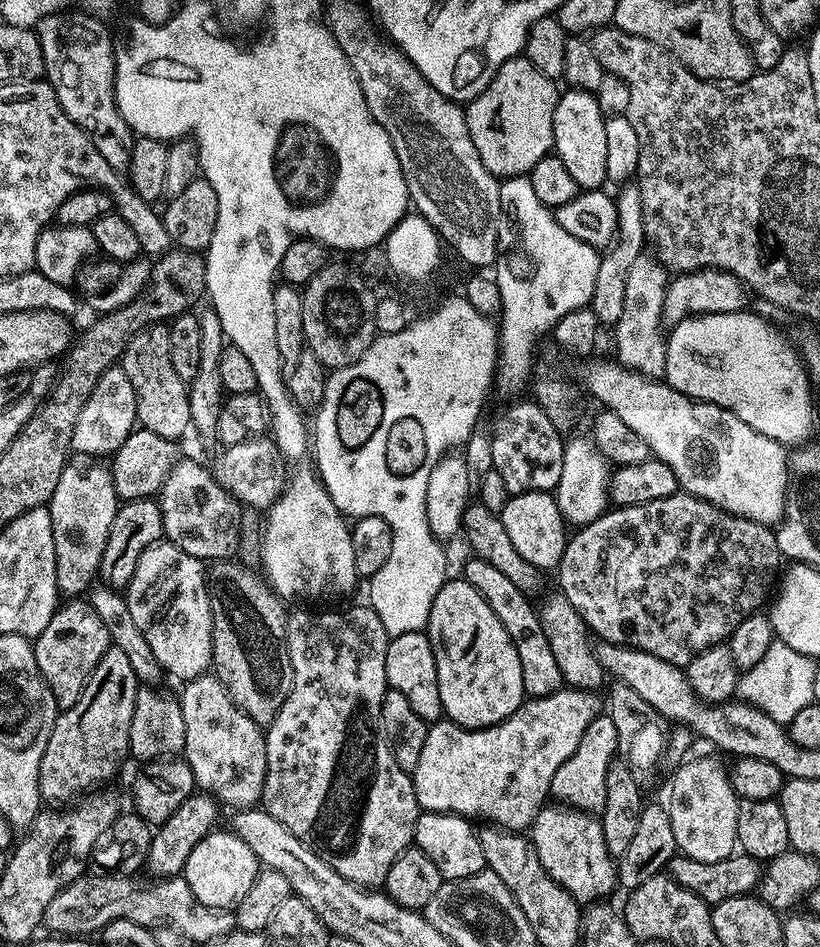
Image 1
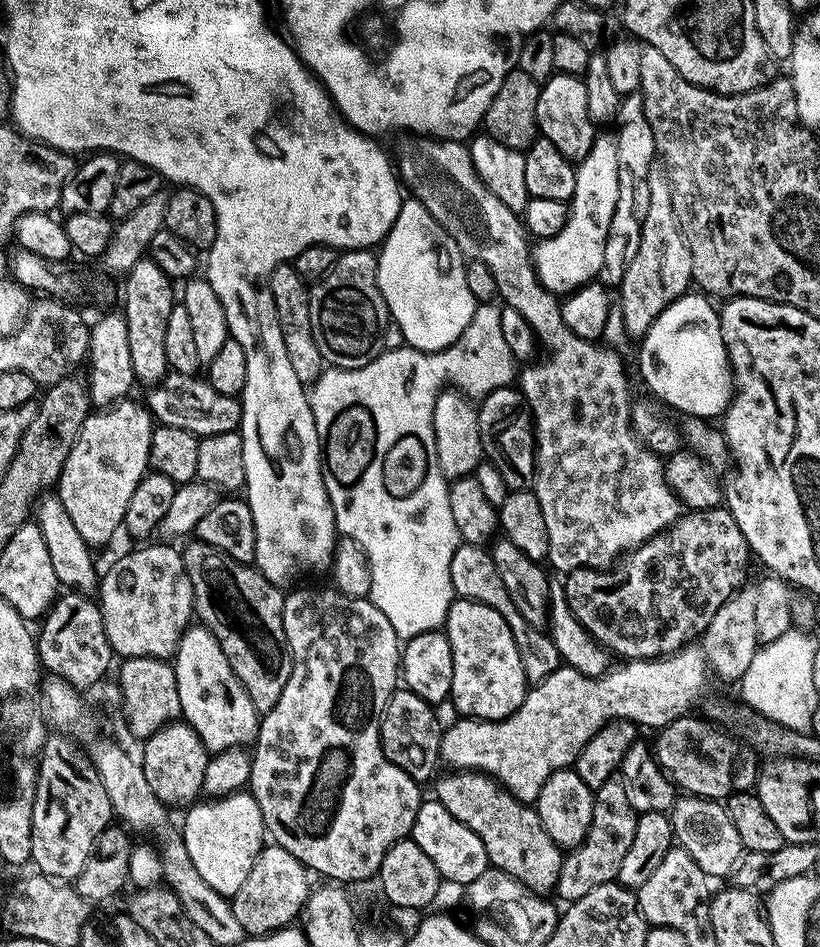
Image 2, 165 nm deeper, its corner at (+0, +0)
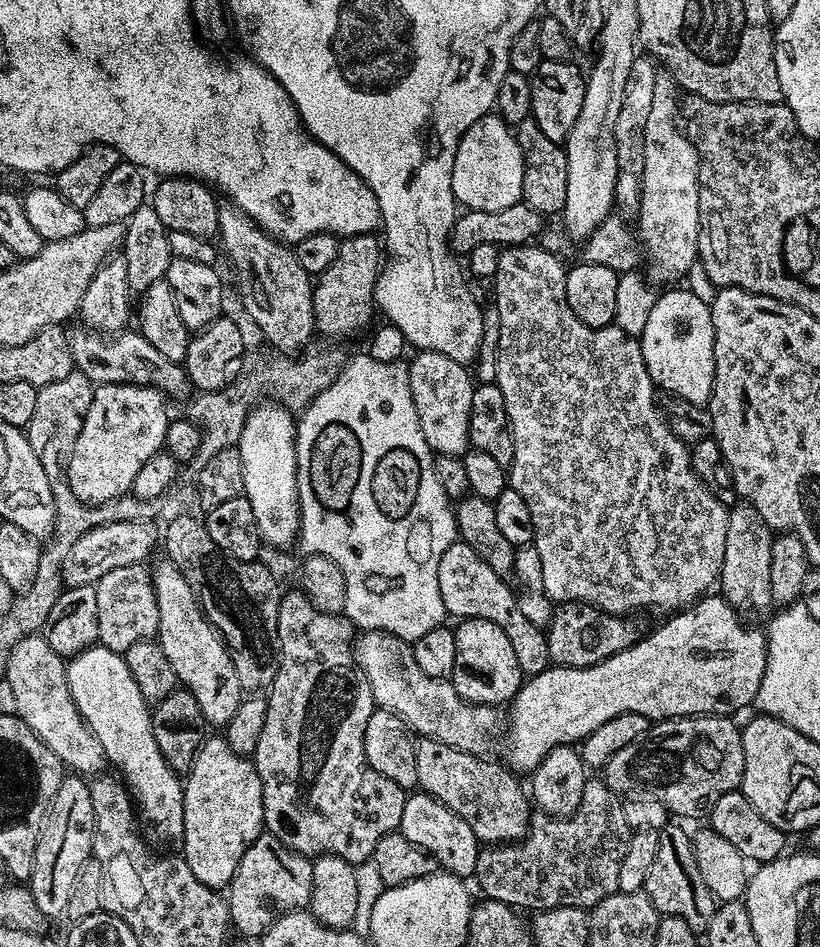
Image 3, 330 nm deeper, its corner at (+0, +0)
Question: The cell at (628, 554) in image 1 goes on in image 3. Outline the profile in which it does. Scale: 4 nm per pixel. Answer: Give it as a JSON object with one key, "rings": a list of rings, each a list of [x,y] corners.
{"rings":[[[564,602],[553,611],[552,621],[548,623],[546,635],[548,637],[548,659],[553,665],[565,668],[589,668],[622,650],[626,650],[636,643],[638,633],[631,624],[631,619],[624,616],[614,616],[610,612],[604,612],[595,608],[593,604],[581,604],[579,602]]]}

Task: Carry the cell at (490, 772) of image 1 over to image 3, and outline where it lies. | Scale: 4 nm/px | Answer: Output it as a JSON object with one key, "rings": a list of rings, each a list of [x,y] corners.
{"rings":[[[715,594],[705,595],[703,598],[695,601],[691,606],[685,607],[683,610],[677,611],[673,620],[665,622],[661,628],[656,628],[652,632],[652,636],[637,639],[626,650],[622,650],[618,654],[614,654],[610,658],[606,658],[602,662],[598,662],[589,668],[565,668],[563,666],[549,666],[542,674],[527,677],[521,683],[520,690],[516,697],[510,701],[510,709],[512,708],[512,717],[506,720],[506,740],[508,736],[508,760],[506,764],[513,773],[531,774],[533,770],[542,762],[542,758],[546,758],[546,754],[550,754],[550,750],[557,748],[559,744],[569,746],[575,745],[581,740],[585,740],[591,732],[598,730],[598,726],[602,726],[602,722],[610,722],[610,718],[618,718],[618,714],[642,714],[650,722],[659,722],[662,720],[674,720],[677,716],[727,716],[731,717],[732,712],[740,712],[747,704],[751,705],[755,701],[758,694],[758,686],[762,682],[762,674],[766,670],[766,658],[768,657],[768,642],[763,631],[760,632],[756,626],[749,626],[742,619],[740,613],[735,612],[723,595]]]}

